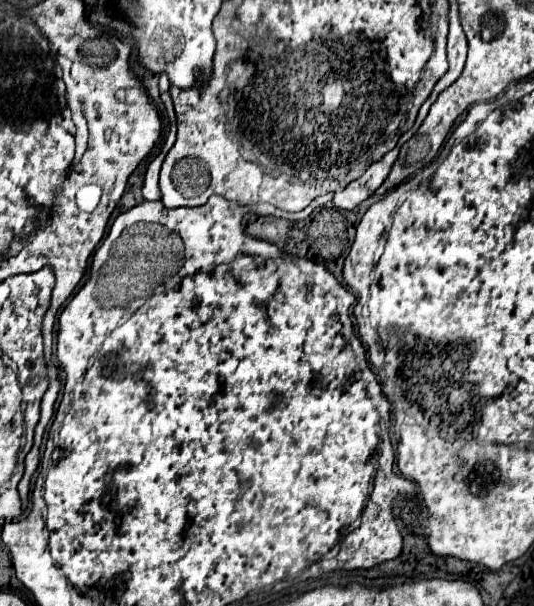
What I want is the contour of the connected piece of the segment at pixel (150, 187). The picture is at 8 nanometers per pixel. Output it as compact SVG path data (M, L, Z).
M161 157L155 159L149 167L147 167L147 173L145 173L145 183L143 183L143 199L145 201L159 201L161 199L161 191L159 191L159 163L161 163Z

